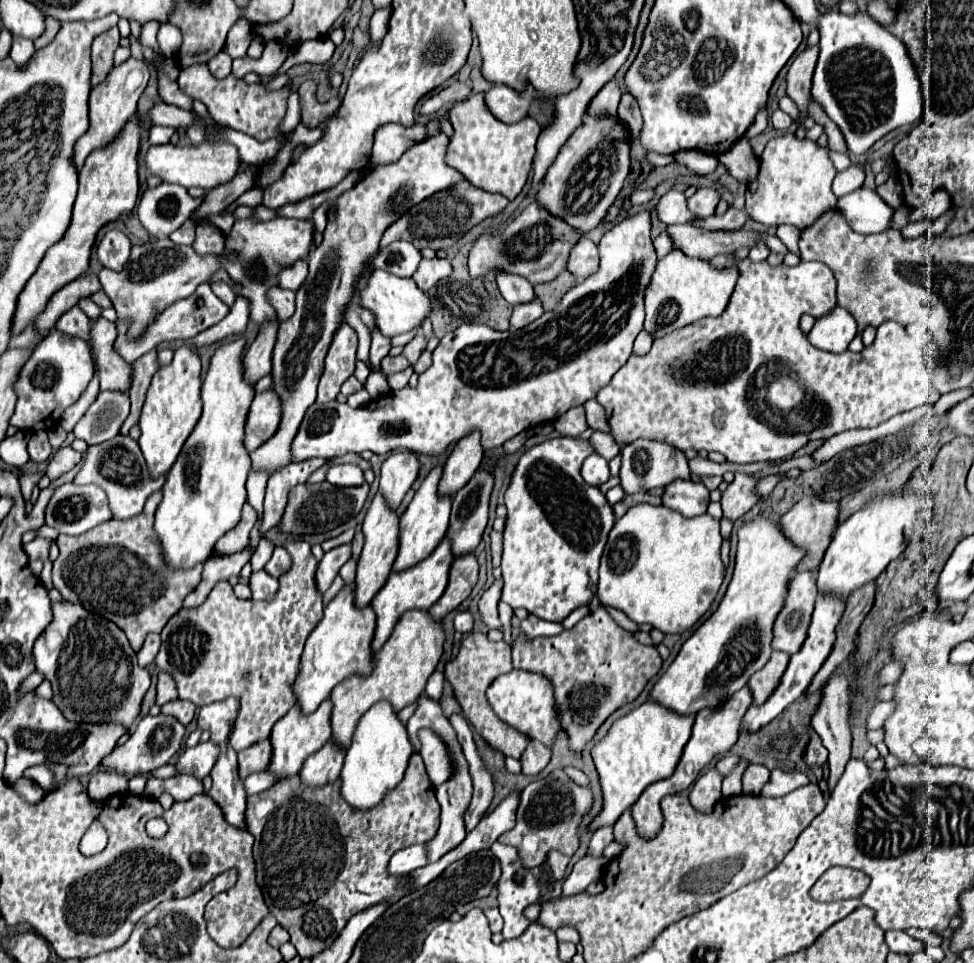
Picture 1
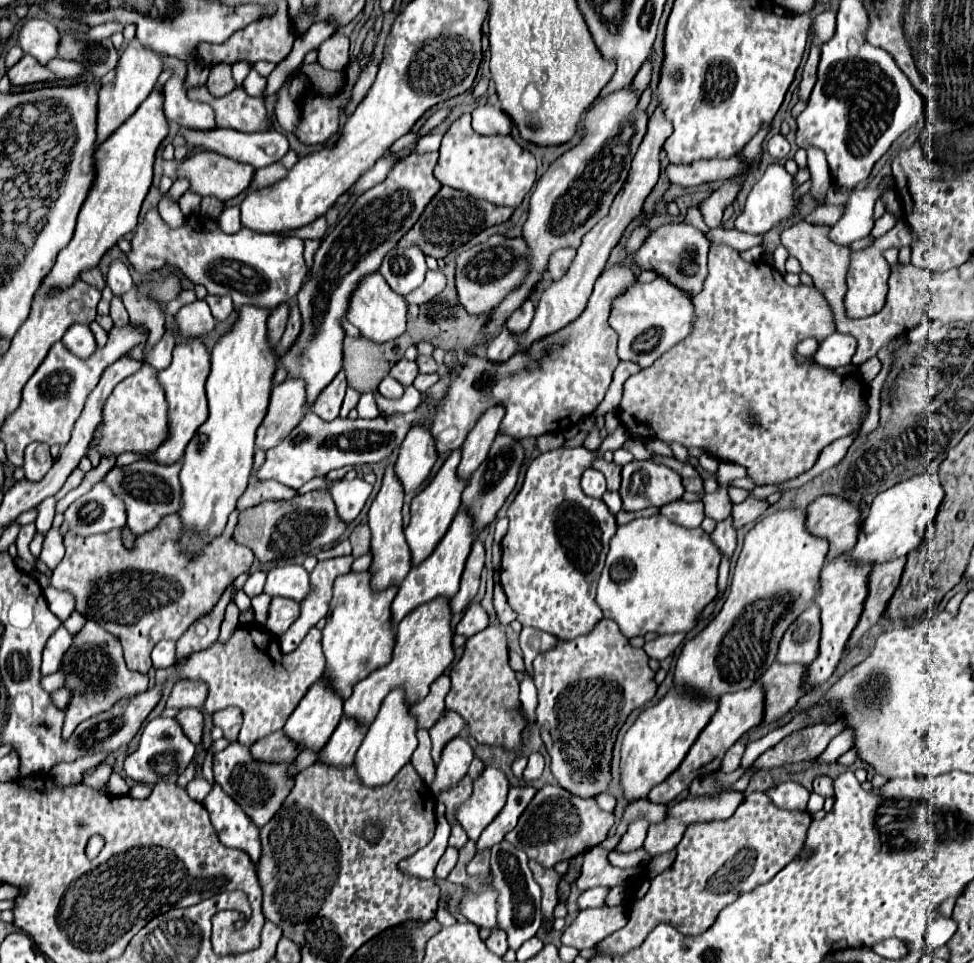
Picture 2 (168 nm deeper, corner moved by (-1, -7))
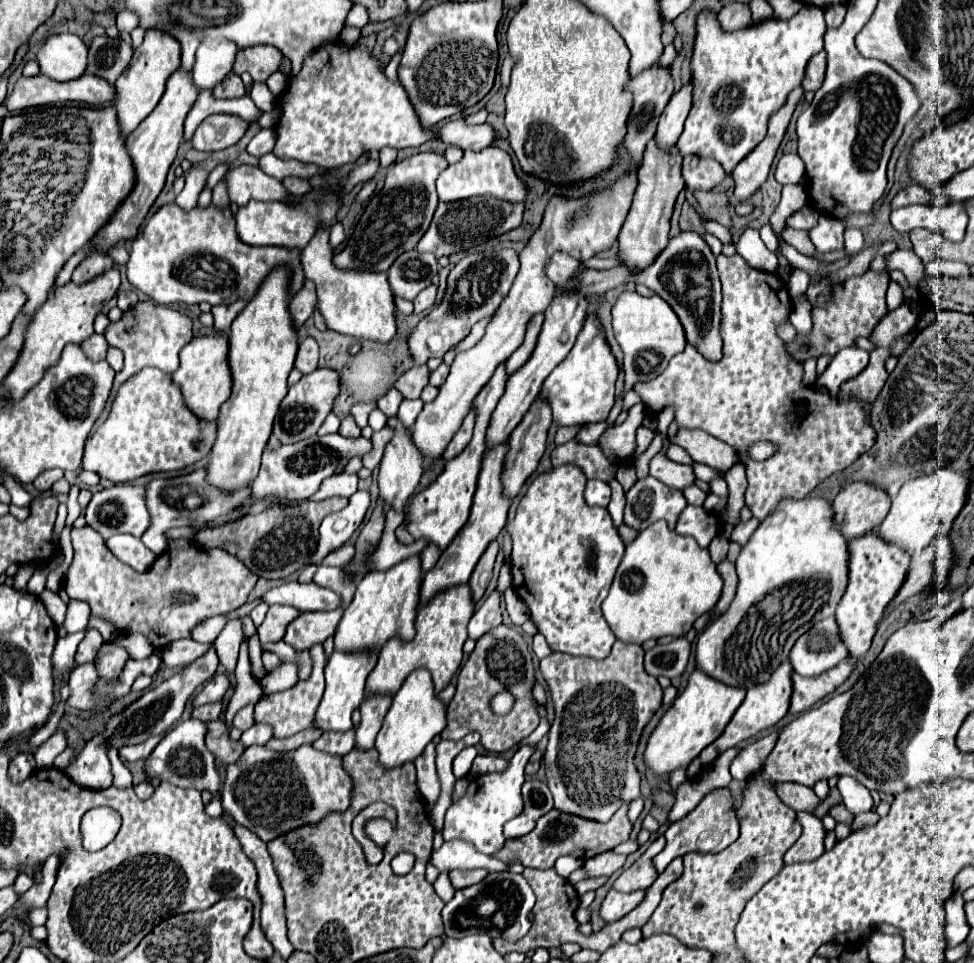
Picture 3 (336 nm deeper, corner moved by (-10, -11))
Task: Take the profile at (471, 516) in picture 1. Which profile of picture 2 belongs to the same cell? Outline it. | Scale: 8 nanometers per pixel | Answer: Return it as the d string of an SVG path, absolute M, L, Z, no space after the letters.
M497 435L495 443L489 451L489 457L469 477L469 483L467 483L467 487L463 491L463 497L461 497L461 505L467 507L473 513L477 531L487 527L495 519L497 511L503 507L509 493L515 489L517 475L519 475L519 469L523 465L523 459L525 459L525 451L523 451L521 443L517 439L513 439L509 435Z

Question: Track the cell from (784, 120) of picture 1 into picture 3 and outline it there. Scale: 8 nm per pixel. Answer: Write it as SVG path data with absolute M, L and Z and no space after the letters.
M784 153L776 165L776 179L782 185L800 183L804 175L804 163L796 153Z

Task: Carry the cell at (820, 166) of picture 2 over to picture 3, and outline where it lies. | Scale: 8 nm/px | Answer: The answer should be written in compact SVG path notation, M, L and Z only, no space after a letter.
M822 213L818 219L818 225L810 229L810 239L820 253L842 249L844 247L844 227L838 219Z

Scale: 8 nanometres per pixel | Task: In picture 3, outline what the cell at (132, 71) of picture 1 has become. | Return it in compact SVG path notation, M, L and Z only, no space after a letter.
M148 29L144 35L144 43L134 49L128 69L114 83L114 87L116 87L114 105L118 111L118 125L120 125L122 137L130 135L140 125L140 121L144 121L154 111L154 107L158 105L158 101L164 93L164 85L166 85L168 77L178 67L180 67L180 45L176 43L176 39L172 39L168 33Z

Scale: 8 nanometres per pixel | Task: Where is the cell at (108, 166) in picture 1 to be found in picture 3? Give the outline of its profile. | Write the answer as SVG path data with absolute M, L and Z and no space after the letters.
M176 69L168 83L166 83L166 91L160 99L160 103L156 105L156 109L140 123L140 129L134 129L128 137L126 137L126 151L132 157L132 165L134 165L134 173L136 173L136 183L132 193L128 193L128 197L118 205L116 215L112 215L108 219L108 223L90 239L90 247L92 251L100 251L100 253L108 253L108 249L112 249L118 241L122 239L130 239L136 237L146 213L150 211L152 203L156 201L156 197L160 195L164 181L166 181L166 173L176 157L178 145L182 141L182 125L184 119L192 107L192 103L198 97L198 89L192 83L190 73L184 73L182 69Z

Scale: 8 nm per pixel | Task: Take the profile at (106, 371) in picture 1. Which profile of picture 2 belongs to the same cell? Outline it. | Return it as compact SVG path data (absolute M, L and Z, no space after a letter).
M150 365L142 367L127 379L123 379L107 399L103 407L103 419L99 435L95 435L95 449L101 457L117 457L133 451L147 457L169 437L167 399L163 387L157 381L157 371Z

